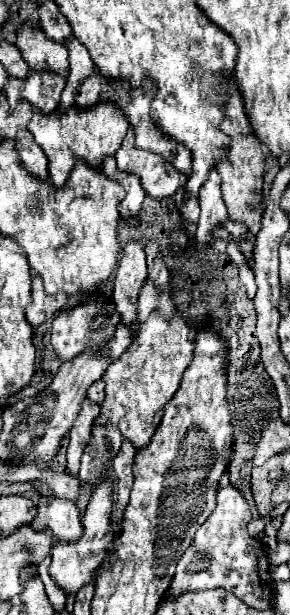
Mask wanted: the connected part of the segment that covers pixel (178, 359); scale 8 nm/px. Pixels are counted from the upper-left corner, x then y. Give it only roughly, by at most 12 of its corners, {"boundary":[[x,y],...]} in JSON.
{"boundary":[[160,314],[104,372],[94,424],[150,444],[192,362],[184,318]]}

